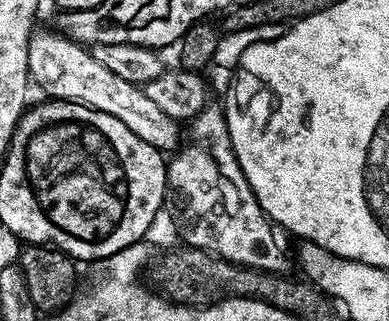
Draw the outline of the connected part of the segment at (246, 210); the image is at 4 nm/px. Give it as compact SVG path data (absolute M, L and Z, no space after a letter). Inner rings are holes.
M205 104L191 118L191 125L192 137L200 141L200 145L185 144L175 154L177 157L167 162L168 189L164 192L167 212L172 212L172 221L184 240L181 242L193 249L205 249L207 253L233 261L235 265L244 265L247 269L287 274L288 259L272 234L274 226L262 211L232 155L228 125L224 122L221 106Z

